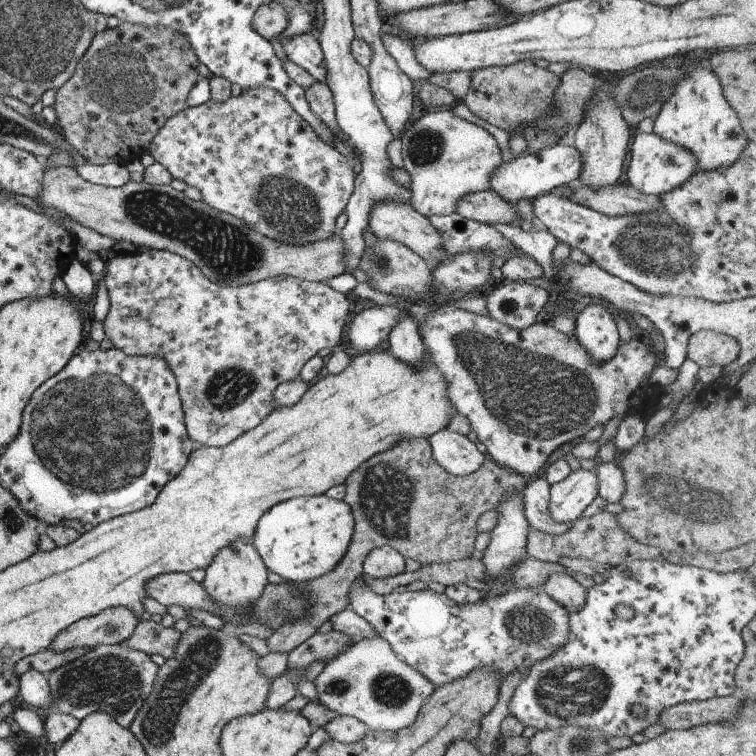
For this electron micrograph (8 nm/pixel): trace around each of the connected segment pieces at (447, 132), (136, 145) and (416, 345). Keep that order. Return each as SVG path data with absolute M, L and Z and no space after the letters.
M432 110L414 122L410 128L404 128L399 138L402 142L404 168L411 178L412 208L427 219L456 213L456 204L473 192L490 190L494 172L502 166L502 154L496 138L490 132L476 124L456 116L452 110Z
M128 22L107 28L94 36L72 78L56 91L57 123L52 127L93 165L106 162L126 165L131 160L140 159L141 155L148 153L152 140L168 119L188 108L189 92L201 78L198 64L200 61L193 46L172 28L163 25L144 27Z
M404 312L398 320L398 324L388 334L390 352L404 364L412 364L412 368L422 364L425 344L420 334L420 322L412 312Z

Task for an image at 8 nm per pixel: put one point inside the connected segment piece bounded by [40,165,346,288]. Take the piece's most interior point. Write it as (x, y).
(225, 250)

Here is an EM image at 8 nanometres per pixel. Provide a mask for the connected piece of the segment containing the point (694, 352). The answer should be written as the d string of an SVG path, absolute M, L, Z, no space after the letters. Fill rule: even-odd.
M701 330L690 336L687 357L698 366L721 366L723 369L739 355L739 342L733 337L716 331Z

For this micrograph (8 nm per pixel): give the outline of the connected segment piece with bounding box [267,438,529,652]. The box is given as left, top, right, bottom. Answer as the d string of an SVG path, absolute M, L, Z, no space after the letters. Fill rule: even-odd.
M427 438L400 441L394 448L372 456L345 482L343 501L351 506L355 525L344 558L336 568L321 577L291 584L294 590L308 596L308 612L300 620L286 620L274 631L267 639L271 652L294 650L314 636L332 615L349 606L350 588L354 580L363 575L364 560L374 548L395 548L404 558L422 565L470 557L479 534L478 518L488 510L496 510L504 494L523 492L528 481L528 478L500 466L489 456L472 474L450 474L434 460Z

